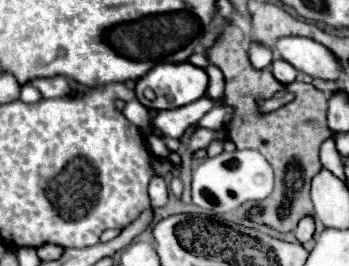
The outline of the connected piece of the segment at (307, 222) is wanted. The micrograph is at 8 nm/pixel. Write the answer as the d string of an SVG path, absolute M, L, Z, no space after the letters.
M305 216L305 218L301 218L299 224L297 224L297 230L295 230L297 240L303 244L303 242L311 240L313 234L315 234L315 220L313 220L313 216Z

